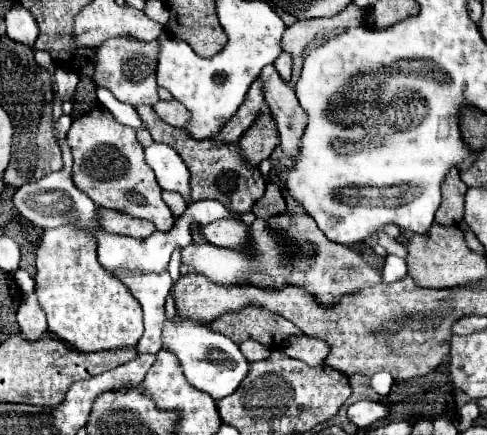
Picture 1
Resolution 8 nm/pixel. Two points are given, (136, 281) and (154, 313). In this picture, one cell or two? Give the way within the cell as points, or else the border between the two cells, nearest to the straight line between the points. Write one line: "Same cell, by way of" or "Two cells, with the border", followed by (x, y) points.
Same cell, by way of (148, 296)

